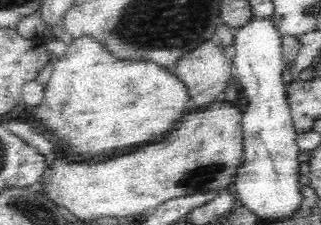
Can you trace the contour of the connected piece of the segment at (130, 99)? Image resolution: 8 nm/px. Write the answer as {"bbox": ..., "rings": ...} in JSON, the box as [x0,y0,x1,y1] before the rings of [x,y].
{"bbox":[32,36,194,161],"rings":[[[89,36],[74,40],[59,58],[52,58],[51,61],[52,73],[43,89],[42,103],[33,107],[32,117],[38,125],[48,129],[64,153],[78,157],[78,161],[92,157],[116,157],[122,155],[120,149],[156,143],[164,137],[164,133],[174,129],[180,117],[194,110],[185,85],[181,81],[178,83],[173,73],[166,73],[154,63],[118,61]]]}

